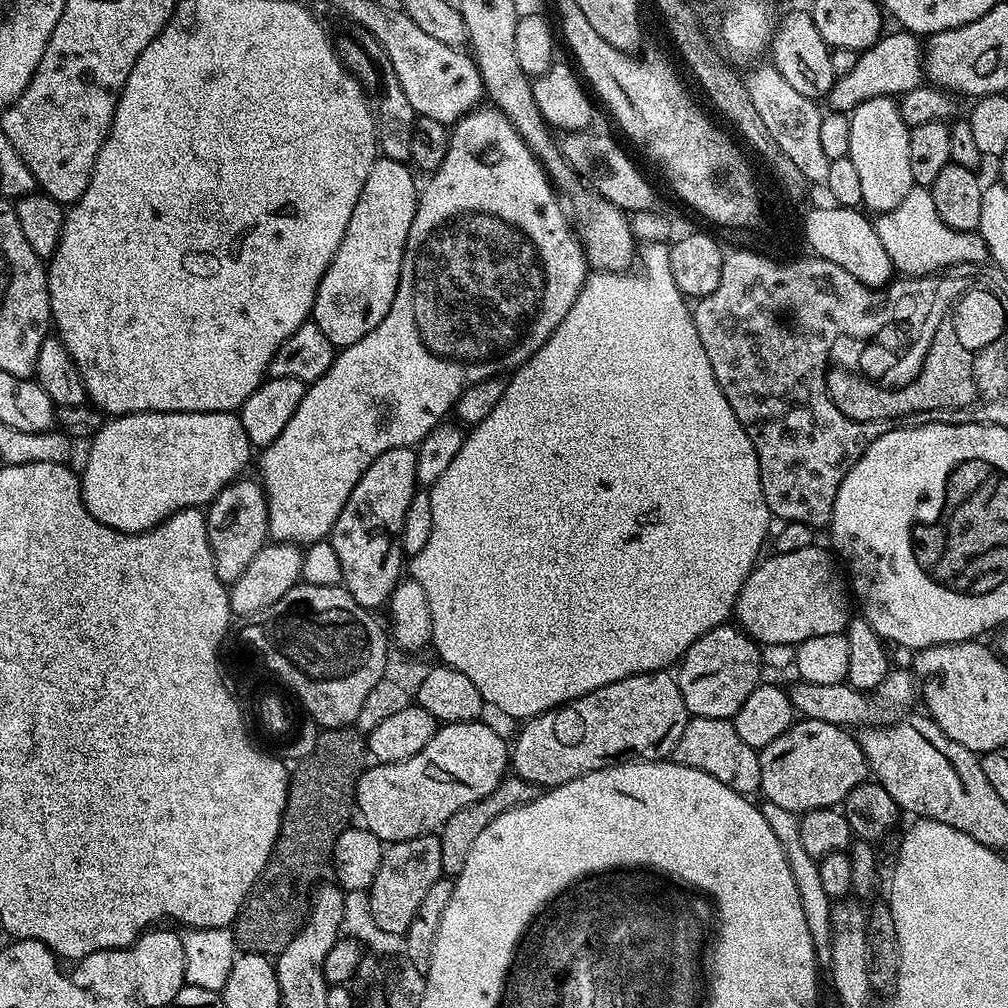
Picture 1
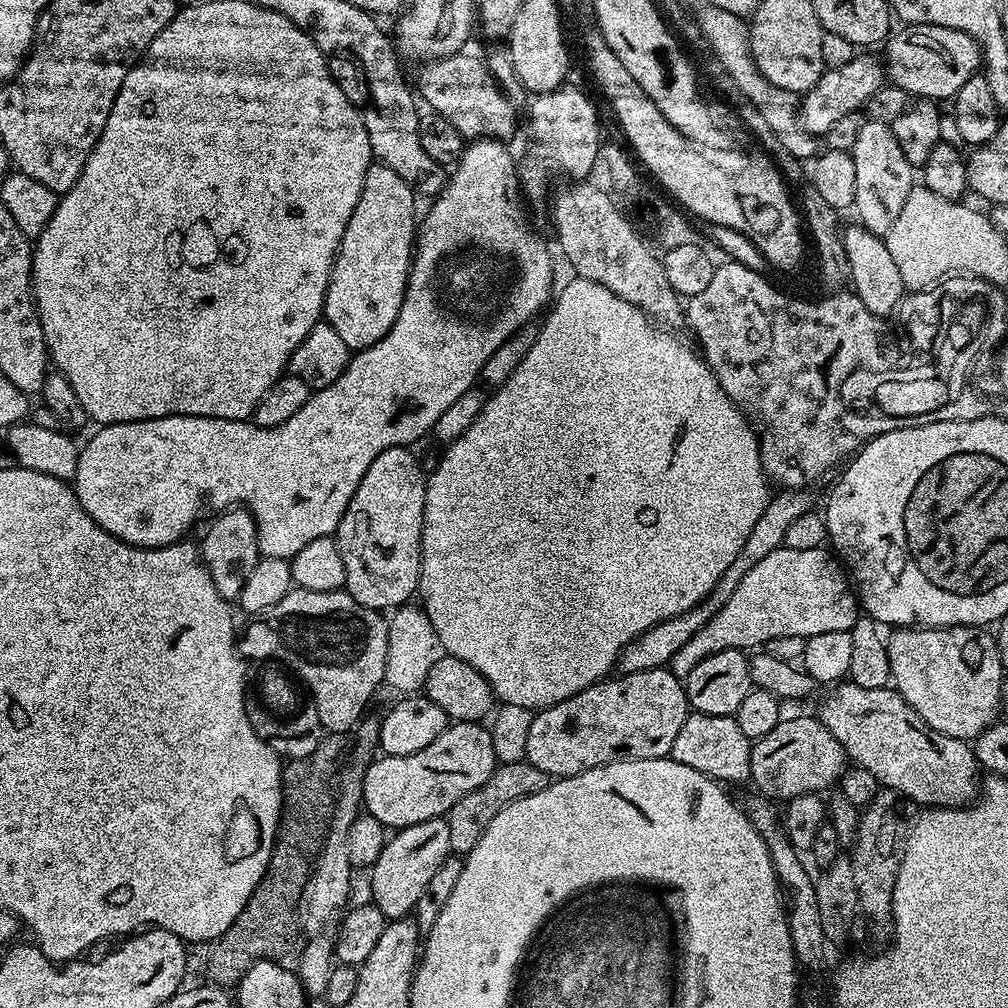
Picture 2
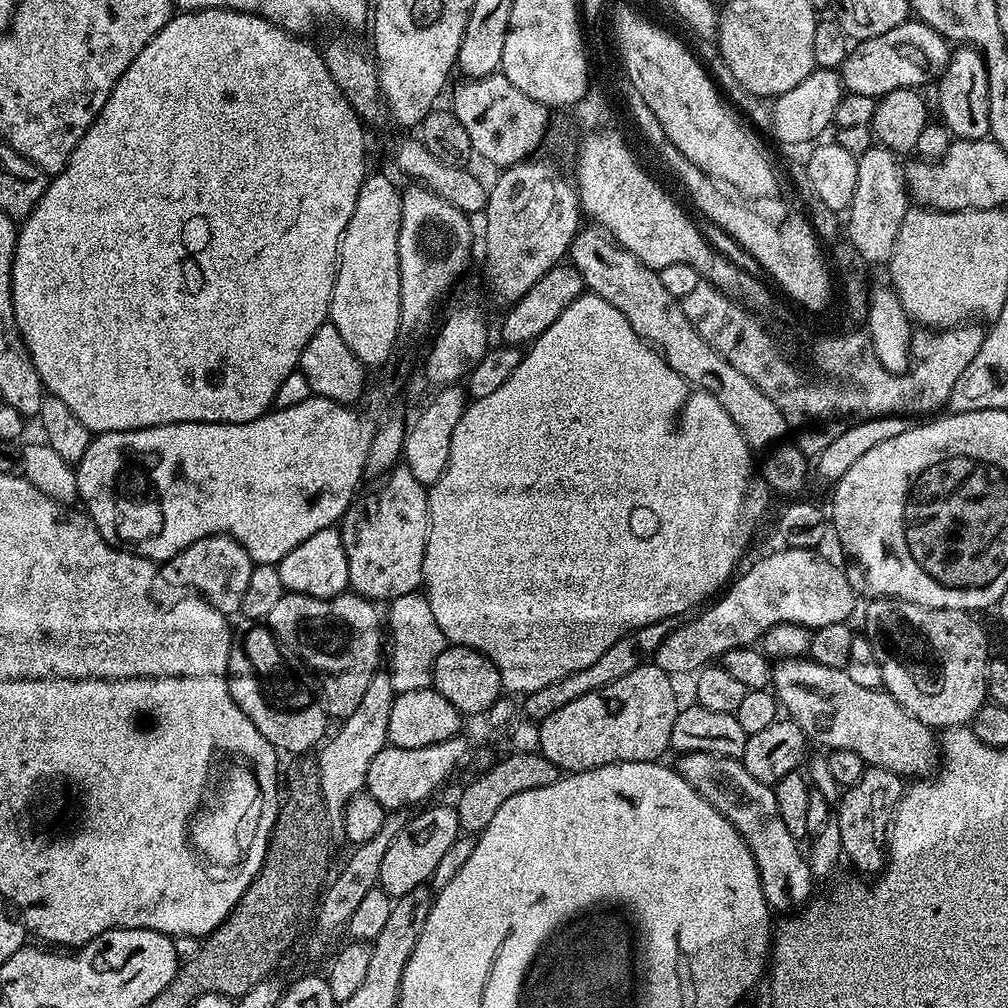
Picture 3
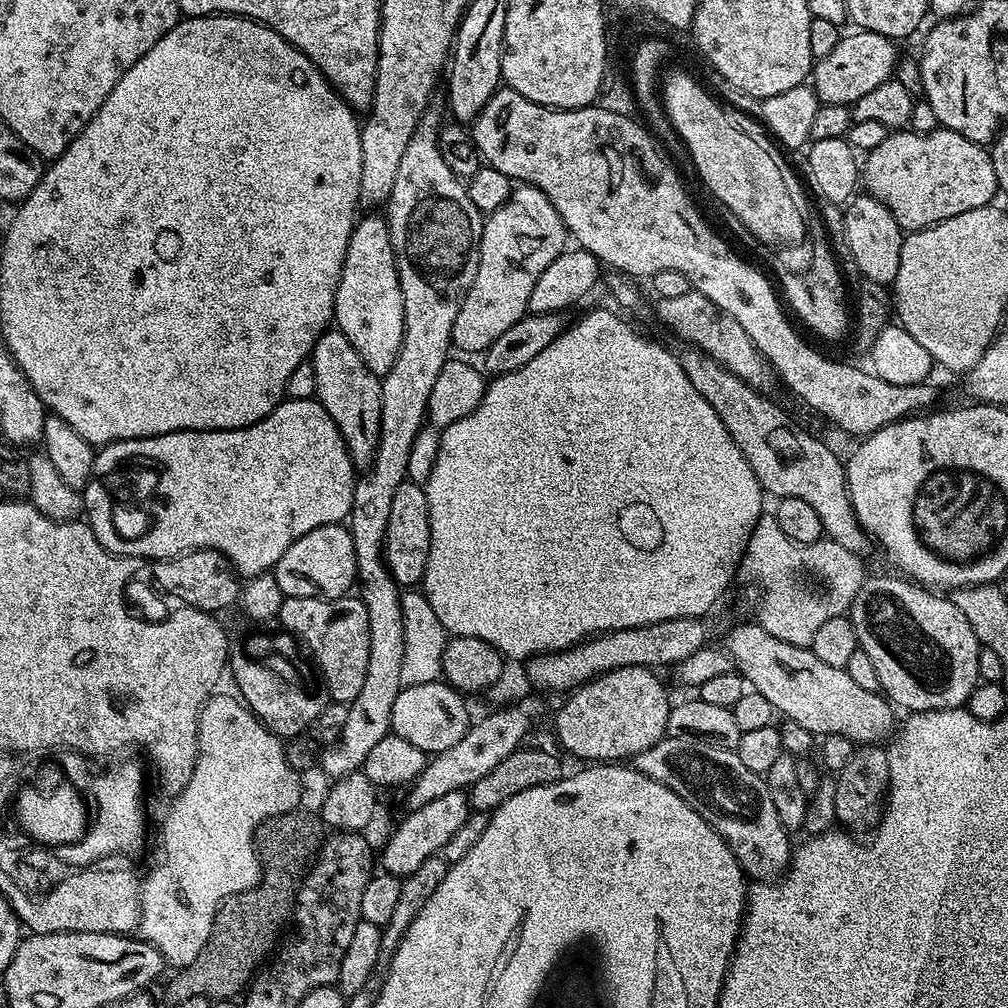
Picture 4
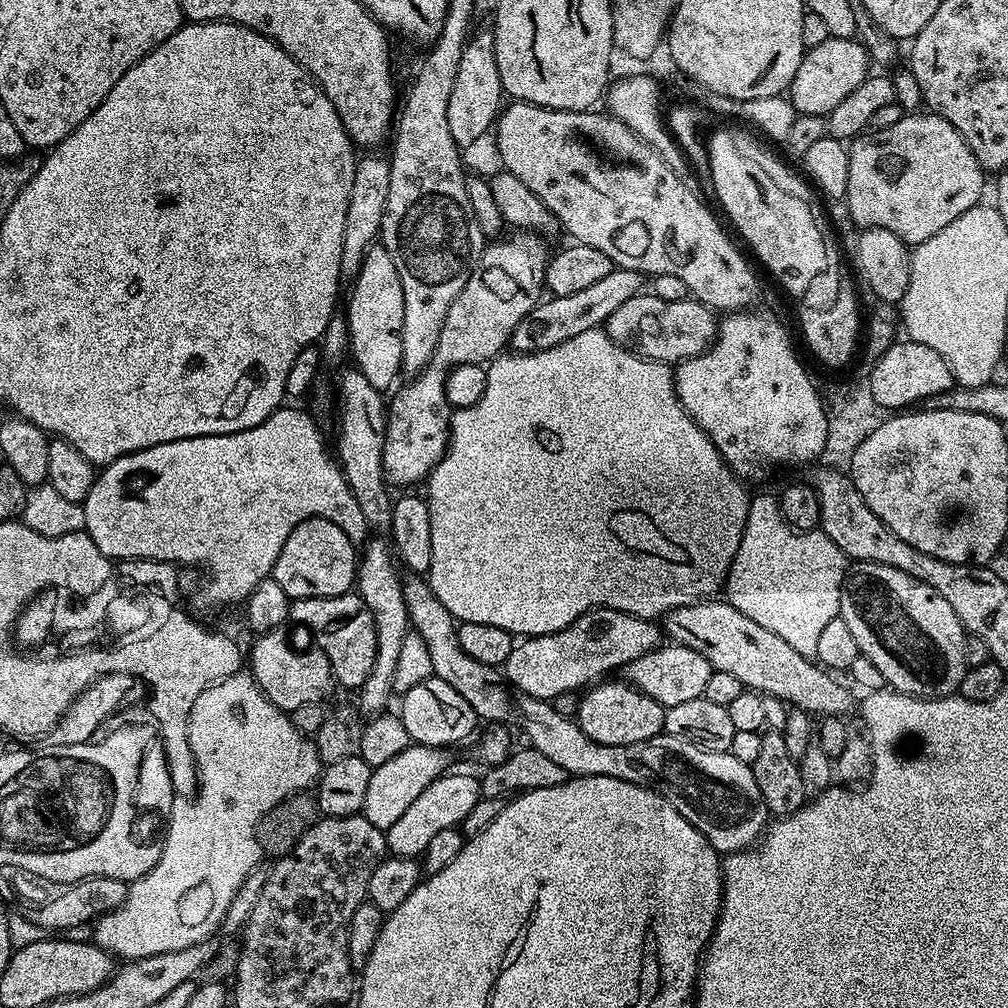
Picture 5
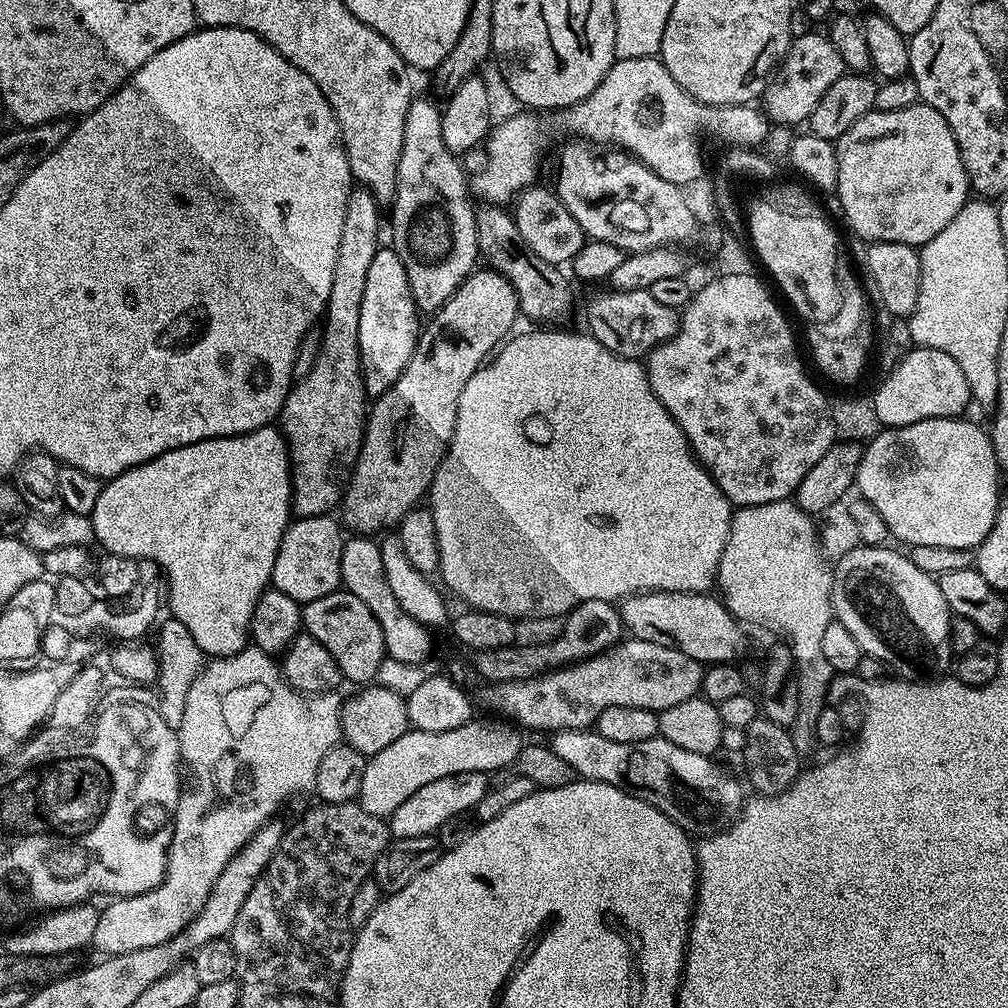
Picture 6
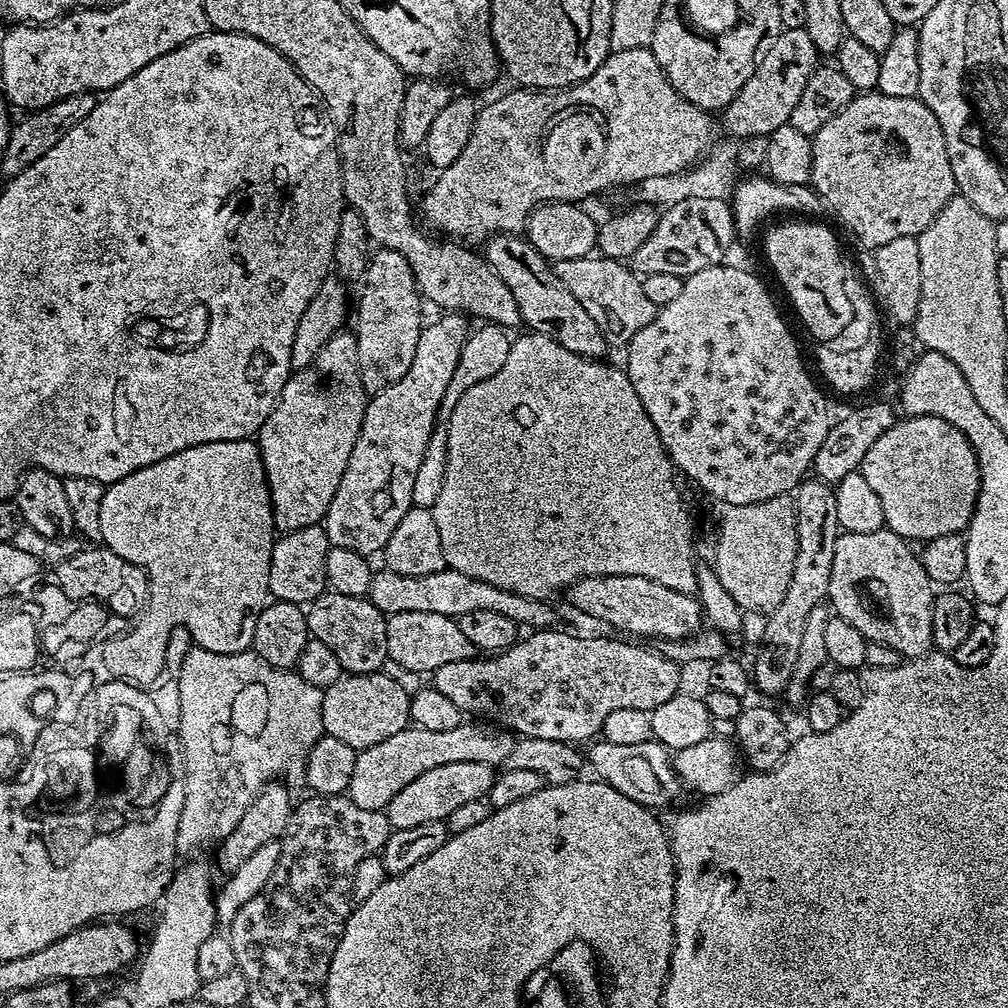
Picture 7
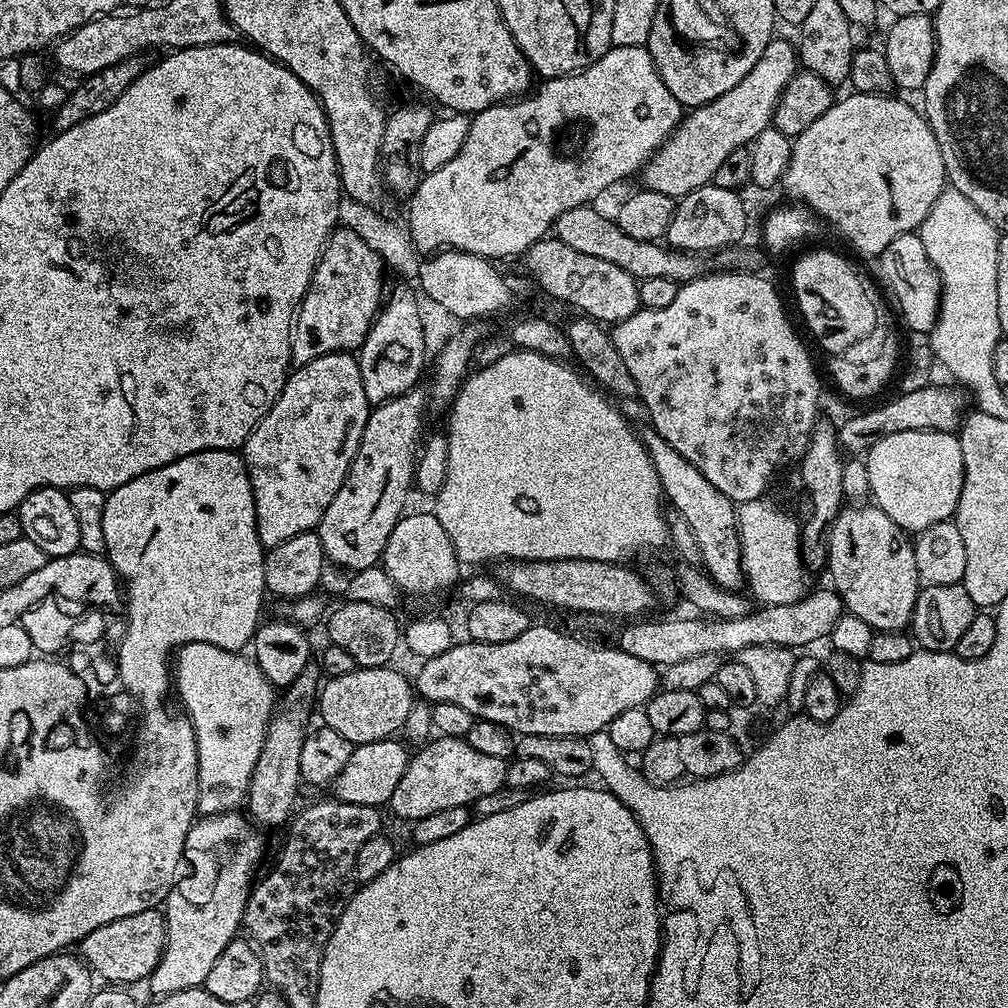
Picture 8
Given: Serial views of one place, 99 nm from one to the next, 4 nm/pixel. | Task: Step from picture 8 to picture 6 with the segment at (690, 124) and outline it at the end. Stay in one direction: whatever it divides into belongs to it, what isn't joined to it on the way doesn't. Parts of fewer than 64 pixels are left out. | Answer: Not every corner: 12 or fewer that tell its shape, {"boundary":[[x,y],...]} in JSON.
{"boundary":[[819,31],[795,37],[762,111],[797,126],[846,69]]}

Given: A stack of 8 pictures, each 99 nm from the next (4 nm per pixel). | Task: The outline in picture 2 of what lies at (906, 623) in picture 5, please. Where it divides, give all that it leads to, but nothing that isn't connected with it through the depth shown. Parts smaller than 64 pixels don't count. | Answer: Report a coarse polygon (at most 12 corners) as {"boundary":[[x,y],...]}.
{"boundary":[[900,626],[891,683],[934,730],[975,741],[1006,670],[980,626]]}

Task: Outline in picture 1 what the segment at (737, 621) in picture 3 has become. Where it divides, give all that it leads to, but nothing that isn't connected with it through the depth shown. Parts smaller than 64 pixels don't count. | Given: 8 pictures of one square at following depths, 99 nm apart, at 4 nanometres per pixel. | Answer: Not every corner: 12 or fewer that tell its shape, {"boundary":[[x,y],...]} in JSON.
{"boundary":[[819,546],[761,559],[734,616],[761,646],[844,632],[850,592]]}

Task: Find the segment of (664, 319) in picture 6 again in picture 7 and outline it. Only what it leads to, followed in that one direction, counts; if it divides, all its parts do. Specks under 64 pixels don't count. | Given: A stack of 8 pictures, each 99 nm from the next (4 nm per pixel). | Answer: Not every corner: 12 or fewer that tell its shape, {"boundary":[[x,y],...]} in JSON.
{"boundary":[[557,260],[566,290],[609,345],[628,345],[657,314],[627,263]]}

